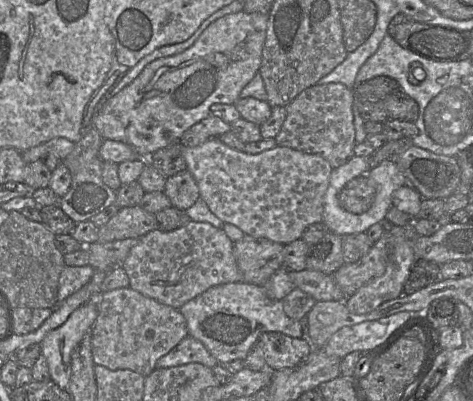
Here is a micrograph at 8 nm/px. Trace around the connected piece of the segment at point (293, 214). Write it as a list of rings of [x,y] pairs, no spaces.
[[[211,138],[195,147],[181,147],[187,164],[199,187],[199,195],[210,211],[224,223],[240,228],[245,235],[266,238],[287,245],[302,238],[305,229],[323,222],[324,196],[329,186],[332,166],[317,154],[308,154],[289,147],[275,146],[258,154],[238,151]]]

